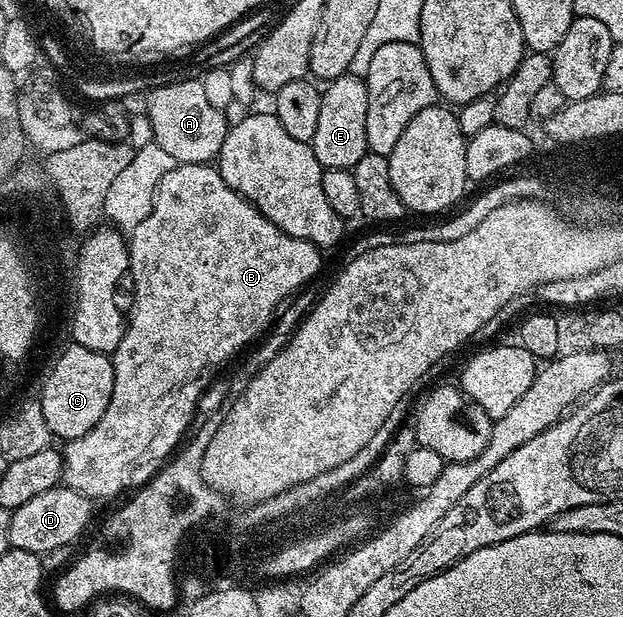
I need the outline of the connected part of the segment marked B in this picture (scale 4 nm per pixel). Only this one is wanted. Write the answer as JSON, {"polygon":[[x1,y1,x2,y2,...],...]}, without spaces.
{"polygon":[[175,163,174,168,168,170,168,174,164,174,164,178,160,178,160,186,156,186,156,194,152,202,152,214,148,214,148,218,144,218,144,222,140,222,140,226,136,226,136,230,129,233,128,247,130,249,128,276,129,279,134,279,134,313,132,311,129,313,124,338,117,350,112,353,114,362,112,398,108,402,108,410,104,410,103,416,100,417,100,422,96,422,96,426,92,426,92,430,88,430,88,434,75,440,65,441,64,447,61,449,62,480,65,487,89,496,94,502,110,500,113,496,120,495,125,490,130,475,141,464,155,463,154,465,157,465,159,462,165,461,183,443,194,419,194,411,202,392,215,381,219,373,227,367,225,364,241,348,249,349,267,331,265,328,269,326,270,319,273,318,274,311,281,306,282,300,288,299,297,288,304,287,321,270,323,256,323,253,312,242,304,242,304,238,292,238,292,234,284,234,275,224,268,222,268,218,264,218,264,214,260,214,260,210,256,210,256,206,252,206,244,197,236,194,236,190,232,190,232,186,228,186,228,182,224,182,224,178,220,178,217,167,210,164]]}

